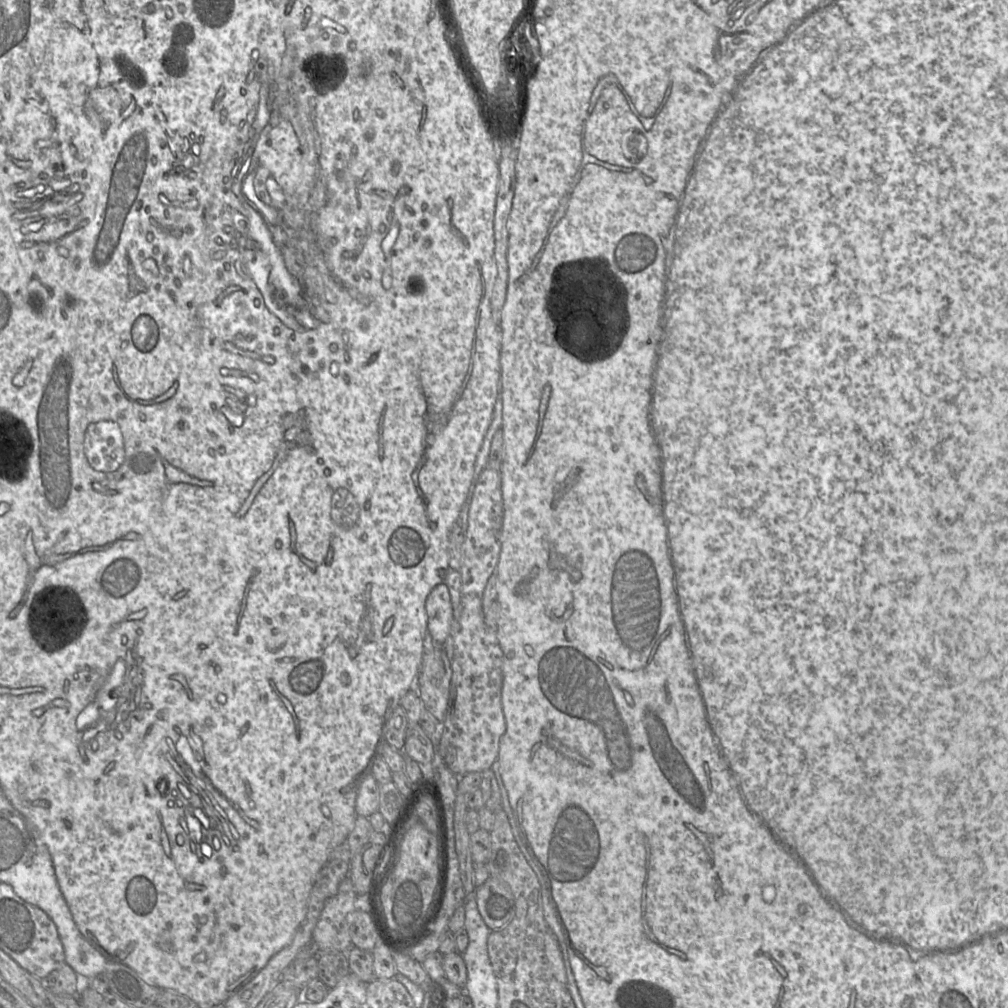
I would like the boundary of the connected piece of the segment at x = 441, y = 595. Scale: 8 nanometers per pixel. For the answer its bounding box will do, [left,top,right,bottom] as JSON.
[425,583,453,645]

